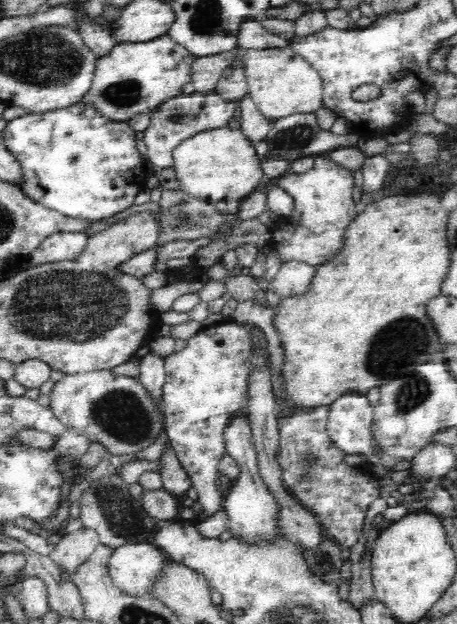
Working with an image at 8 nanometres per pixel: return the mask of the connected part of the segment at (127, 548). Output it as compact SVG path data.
M137 541L118 544L107 557L106 567L112 584L134 596L146 596L147 587L154 581L154 575L160 571L164 554L151 542Z

